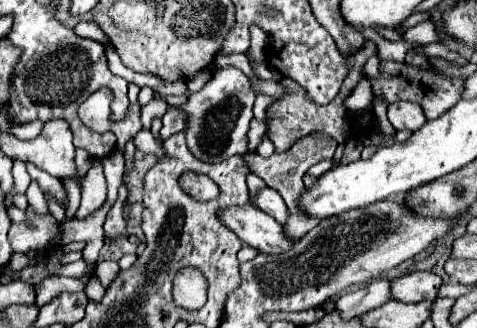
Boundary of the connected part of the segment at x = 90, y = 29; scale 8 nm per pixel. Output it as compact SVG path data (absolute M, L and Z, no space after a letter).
M91 20L79 22L79 24L75 26L75 32L77 32L79 36L83 36L83 38L91 38L91 40L97 40L97 42L101 42L101 44L109 44L107 34L103 34Z

